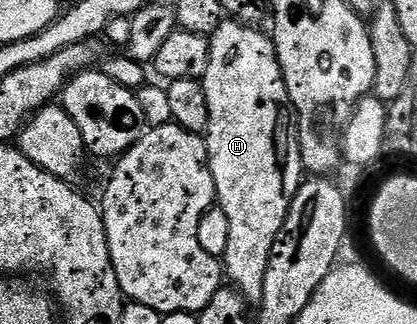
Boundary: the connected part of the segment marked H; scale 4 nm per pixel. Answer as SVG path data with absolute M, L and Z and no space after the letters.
M232 18L222 19L220 26L216 28L212 36L209 37L209 57L207 58L207 70L203 77L205 93L207 94L207 110L209 111L209 127L205 129L205 145L209 151L209 165L211 174L215 178L215 190L217 191L216 203L227 214L227 223L231 229L231 238L227 241L227 250L223 257L223 272L228 283L241 293L241 299L246 305L260 305L263 298L263 274L267 274L267 262L271 258L271 250L275 246L275 238L283 226L283 222L289 213L291 202L295 198L297 191L301 189L303 183L303 169L301 167L301 151L297 145L297 133L295 131L295 120L291 115L291 105L287 86L283 78L281 63L277 57L277 47L268 35L261 33L260 27L251 24L241 24Z

